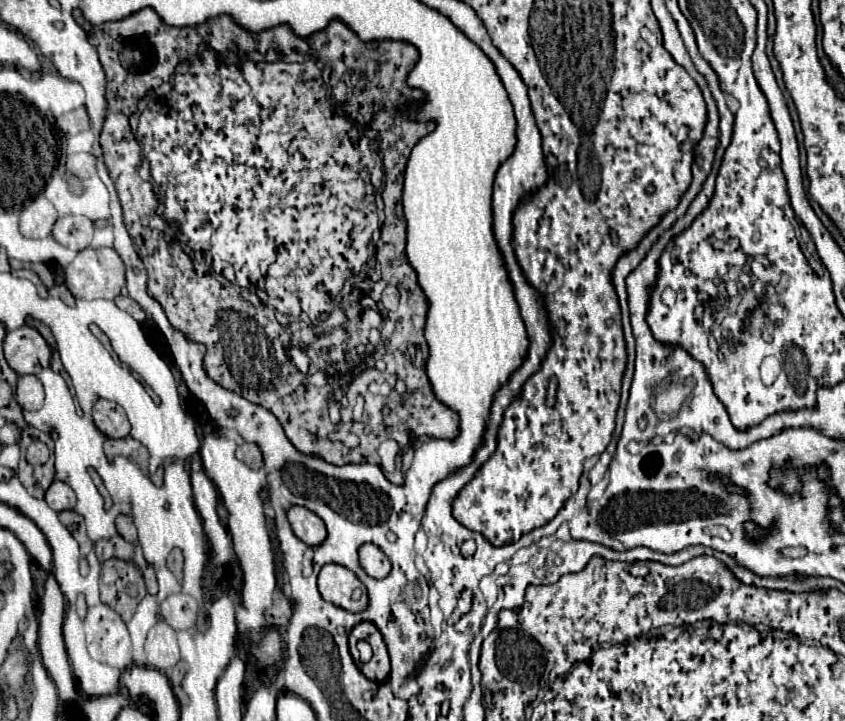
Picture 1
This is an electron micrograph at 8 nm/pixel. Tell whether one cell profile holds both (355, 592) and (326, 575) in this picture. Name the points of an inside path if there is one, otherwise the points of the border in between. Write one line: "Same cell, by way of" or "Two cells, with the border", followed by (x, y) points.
Same cell, by way of (360, 587)

